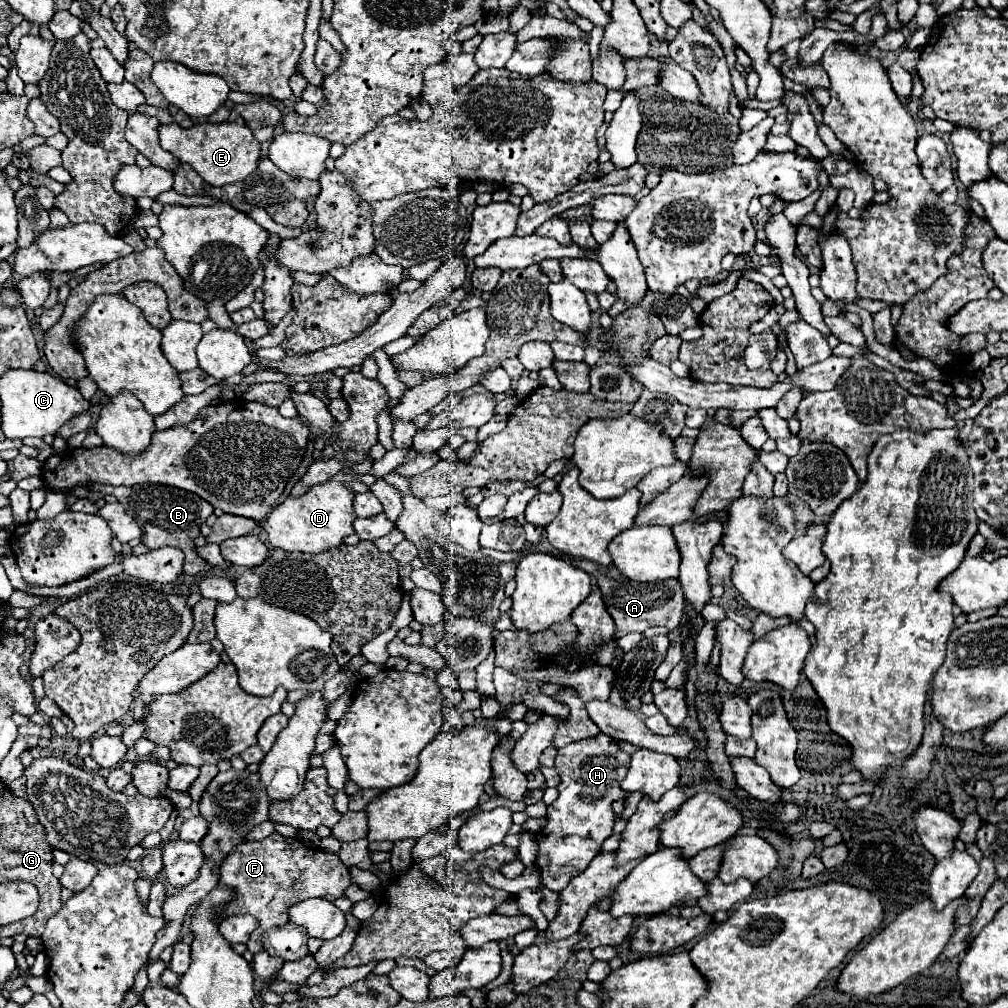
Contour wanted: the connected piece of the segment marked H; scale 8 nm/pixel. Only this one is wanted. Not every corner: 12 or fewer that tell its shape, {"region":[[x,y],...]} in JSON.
{"region":[[604,733],[556,755],[560,797],[536,835],[550,891],[612,835],[630,755]]}

